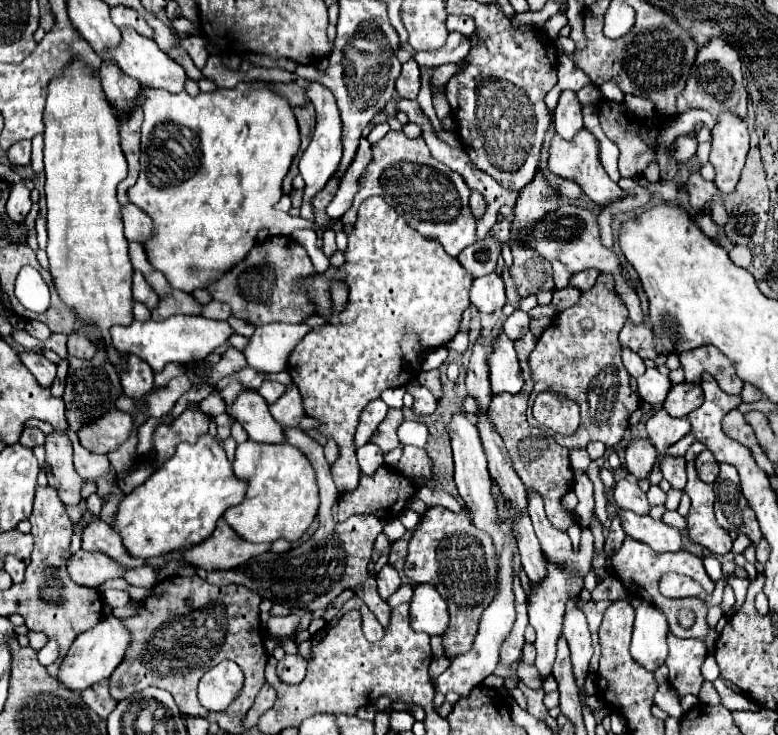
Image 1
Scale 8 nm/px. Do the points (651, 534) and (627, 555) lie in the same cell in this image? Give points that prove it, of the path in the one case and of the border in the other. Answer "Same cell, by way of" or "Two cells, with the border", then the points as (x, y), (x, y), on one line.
Two cells, with the border (627, 537), (636, 539), (641, 543), (646, 543), (657, 553), (679, 552), (683, 550)

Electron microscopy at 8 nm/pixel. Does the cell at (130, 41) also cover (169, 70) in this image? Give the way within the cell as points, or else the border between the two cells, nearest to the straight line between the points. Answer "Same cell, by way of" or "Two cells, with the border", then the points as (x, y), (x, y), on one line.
Same cell, by way of (147, 61)

